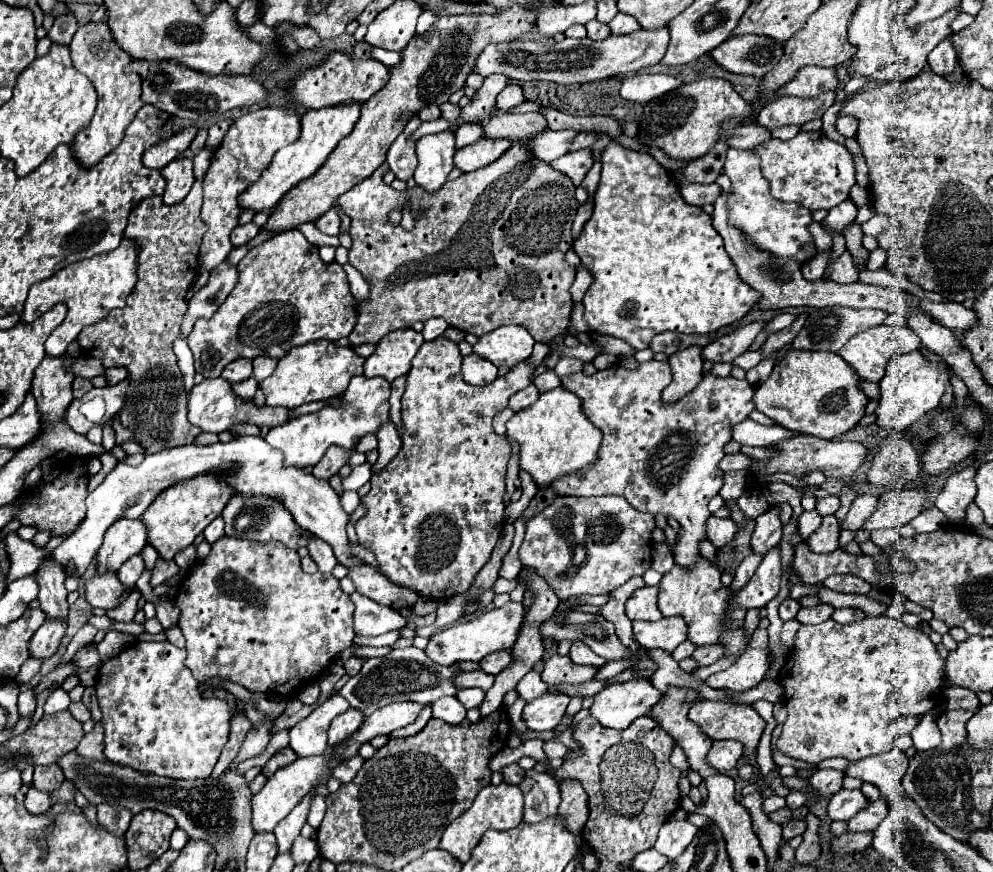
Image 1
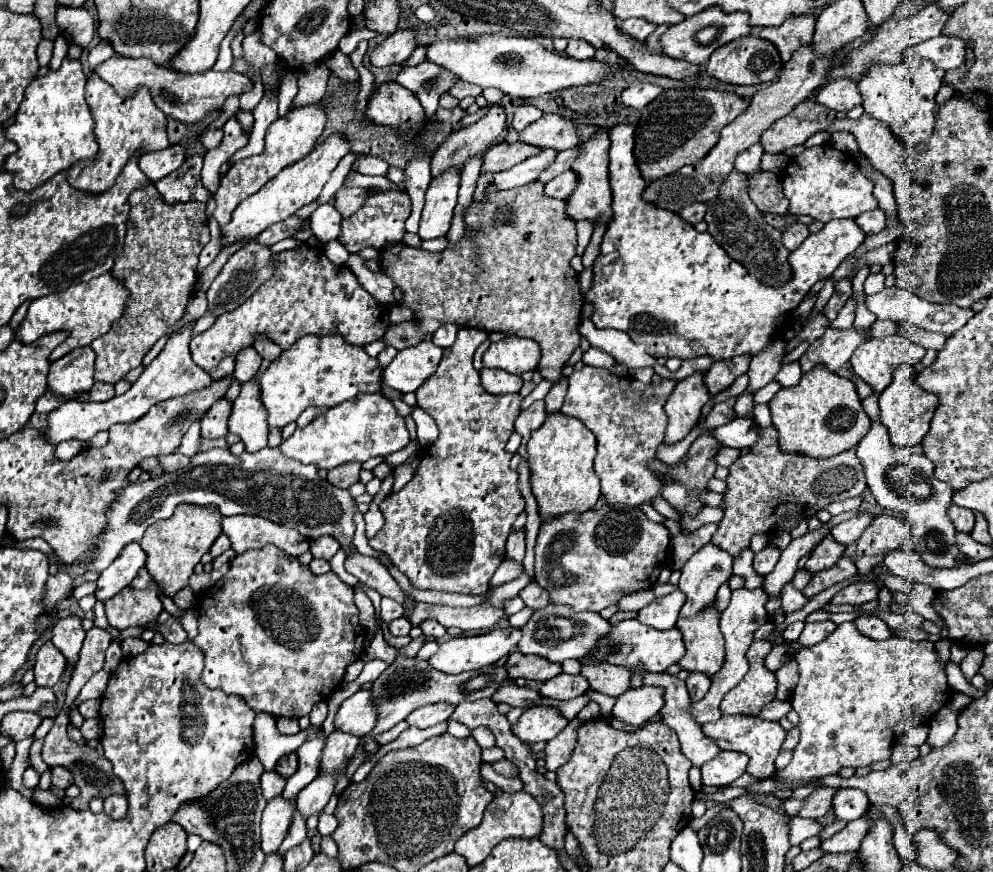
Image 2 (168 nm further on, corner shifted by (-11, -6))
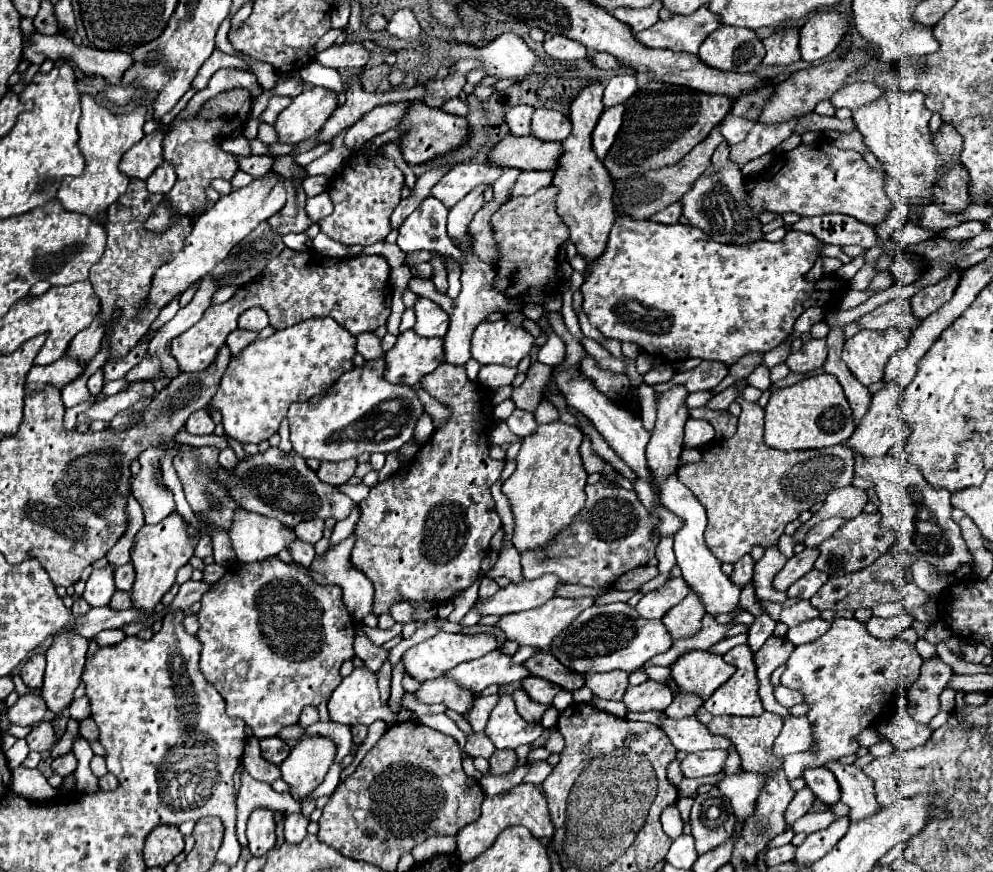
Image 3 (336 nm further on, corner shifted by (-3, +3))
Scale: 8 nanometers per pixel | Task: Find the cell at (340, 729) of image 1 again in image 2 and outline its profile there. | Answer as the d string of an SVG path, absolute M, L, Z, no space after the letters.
M332 732L324 744L322 758L320 758L320 774L332 774L336 776L336 796L344 792L344 788L350 784L346 776L346 764L354 756L360 740L346 732Z

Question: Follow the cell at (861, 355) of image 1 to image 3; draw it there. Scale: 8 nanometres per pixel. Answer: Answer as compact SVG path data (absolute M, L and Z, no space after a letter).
M862 329L854 337L846 339L842 349L842 361L866 387L882 381L884 365L888 359L904 349L906 339L898 329L870 331Z

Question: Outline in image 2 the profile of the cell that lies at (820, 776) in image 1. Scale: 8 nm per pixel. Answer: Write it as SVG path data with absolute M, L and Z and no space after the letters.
M828 786L818 788L816 792L812 792L804 800L804 806L798 812L798 816L800 818L820 818L820 816L824 816L832 808L832 794L834 792L836 792L836 788L828 788Z

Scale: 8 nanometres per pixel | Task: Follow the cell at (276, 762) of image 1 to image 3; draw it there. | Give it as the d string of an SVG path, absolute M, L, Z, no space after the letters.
M280 737L260 739L260 747L262 747L262 757L274 765L280 765L290 753L290 747Z

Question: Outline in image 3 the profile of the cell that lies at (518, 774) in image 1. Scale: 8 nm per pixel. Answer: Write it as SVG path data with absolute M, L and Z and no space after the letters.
M472 733L468 737L468 743L466 743L466 753L470 757L484 757L484 759L490 759L492 753L494 753L494 745L492 741L488 741L488 737L484 733Z

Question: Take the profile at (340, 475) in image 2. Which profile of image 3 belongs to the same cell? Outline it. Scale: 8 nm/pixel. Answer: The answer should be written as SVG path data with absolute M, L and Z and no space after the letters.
M348 459L348 461L322 461L320 469L316 471L318 477L328 483L328 485L344 485L356 469L356 459Z

